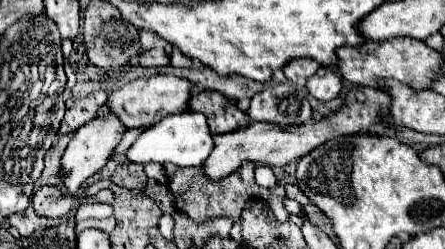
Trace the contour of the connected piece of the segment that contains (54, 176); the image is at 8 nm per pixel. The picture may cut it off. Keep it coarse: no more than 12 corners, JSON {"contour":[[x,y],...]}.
{"contour":[[72,134],[60,136],[44,158],[36,190],[54,186],[64,192],[60,158]]}

